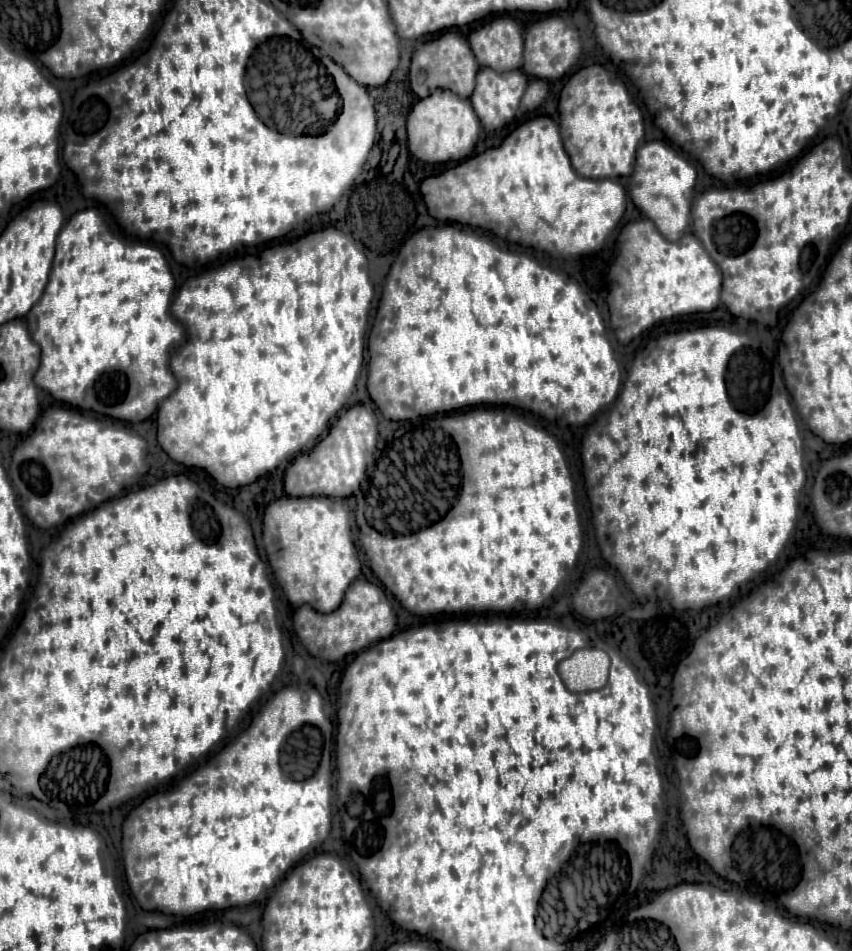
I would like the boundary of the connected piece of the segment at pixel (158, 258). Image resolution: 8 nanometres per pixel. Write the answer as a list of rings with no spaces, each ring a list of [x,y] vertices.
[[[86,209],[86,211],[80,211],[80,213],[72,215],[70,221],[66,223],[66,227],[62,227],[62,231],[56,239],[56,257],[54,257],[54,263],[52,263],[48,285],[46,285],[40,300],[26,315],[31,337],[42,349],[42,359],[40,359],[40,367],[34,375],[34,383],[40,389],[46,389],[48,393],[52,393],[54,399],[64,401],[64,403],[68,403],[72,407],[78,407],[78,409],[84,409],[84,411],[94,411],[94,413],[102,413],[102,415],[122,419],[122,421],[132,421],[132,423],[148,419],[152,413],[157,411],[159,403],[176,389],[176,379],[174,379],[174,375],[168,367],[168,359],[170,359],[172,349],[176,349],[184,341],[184,331],[170,317],[172,291],[174,291],[174,279],[172,279],[172,273],[168,269],[168,263],[166,263],[164,255],[158,249],[154,249],[150,245],[142,245],[142,243],[132,245],[132,243],[126,243],[124,239],[116,237],[104,225],[104,221],[102,221],[102,217],[98,215],[96,209]]]

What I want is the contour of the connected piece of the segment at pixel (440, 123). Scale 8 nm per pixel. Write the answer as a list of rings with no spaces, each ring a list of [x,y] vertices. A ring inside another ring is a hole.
[[[434,89],[428,97],[420,99],[414,107],[412,113],[408,115],[408,149],[410,153],[422,161],[422,163],[446,163],[446,161],[460,161],[466,155],[470,155],[476,139],[480,133],[480,121],[472,109],[470,99],[462,99],[450,89]]]

